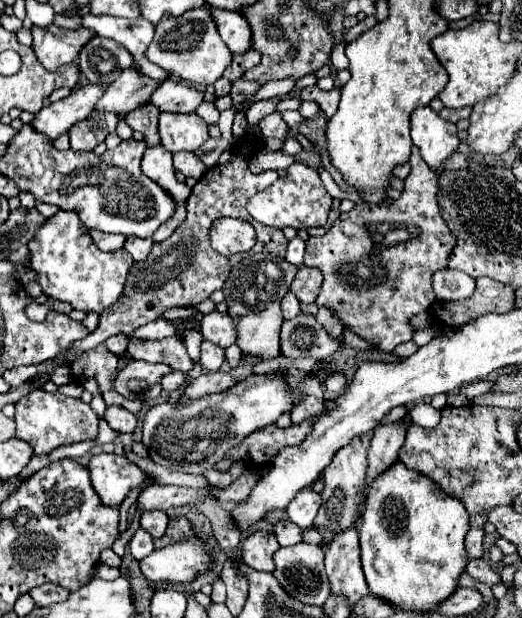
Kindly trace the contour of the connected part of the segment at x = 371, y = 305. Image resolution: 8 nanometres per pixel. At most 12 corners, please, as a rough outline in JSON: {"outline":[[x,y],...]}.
{"outline":[[412,149],[400,199],[358,203],[304,265],[316,305],[390,353],[456,237]]}

